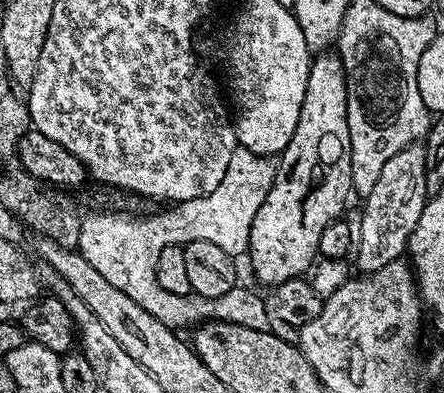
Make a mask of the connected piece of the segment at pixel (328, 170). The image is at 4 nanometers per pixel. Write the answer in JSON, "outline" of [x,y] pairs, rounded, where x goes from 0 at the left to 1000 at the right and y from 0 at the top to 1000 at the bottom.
{"outline":[[[732,127],[703,155],[667,338],[626,399],[622,443],[610,450],[599,509],[581,524],[581,545],[572,545],[572,565],[563,575],[554,651],[568,659],[570,697],[601,728],[682,705],[685,690],[691,695],[716,662],[716,606],[725,606],[725,585],[777,547],[775,489],[793,486],[793,344],[784,318],[775,170],[755,130]]]}

